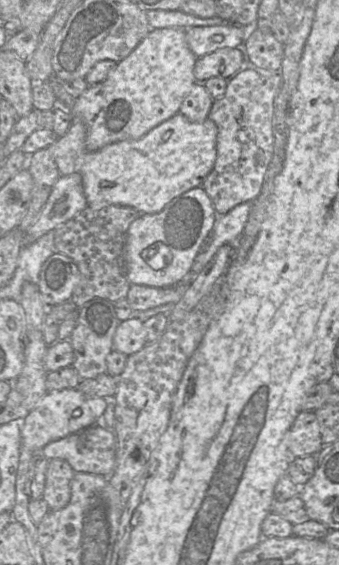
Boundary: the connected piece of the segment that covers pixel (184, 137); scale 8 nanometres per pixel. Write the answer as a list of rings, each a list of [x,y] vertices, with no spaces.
[[[177,113],[137,140],[122,140],[97,151],[86,149],[86,126],[73,117],[68,132],[48,148],[61,175],[79,173],[82,176],[88,206],[99,210],[109,205],[128,206],[141,214],[155,214],[176,197],[202,183],[212,171],[216,156],[218,129],[207,118],[194,122]]]

